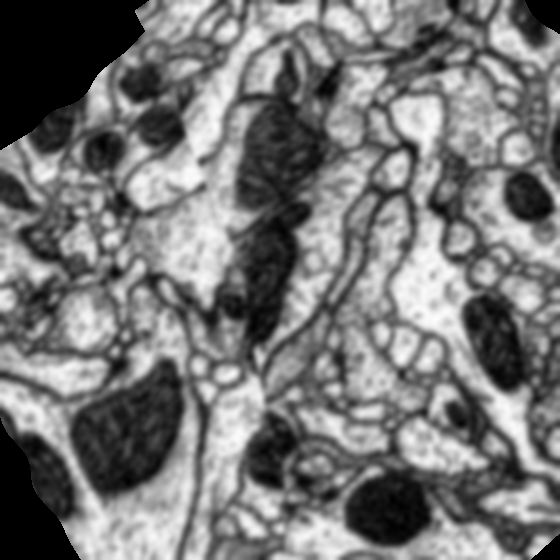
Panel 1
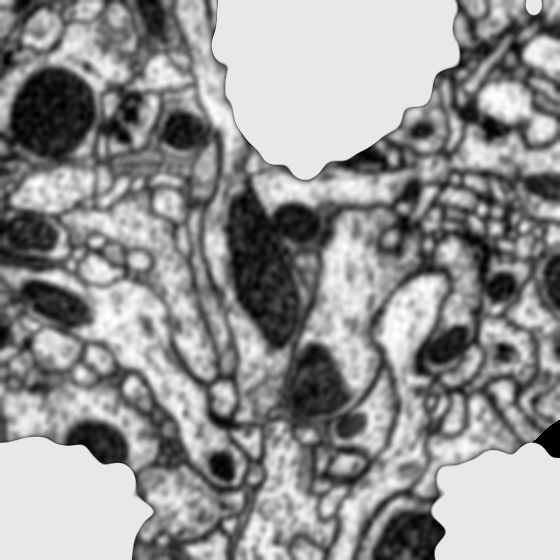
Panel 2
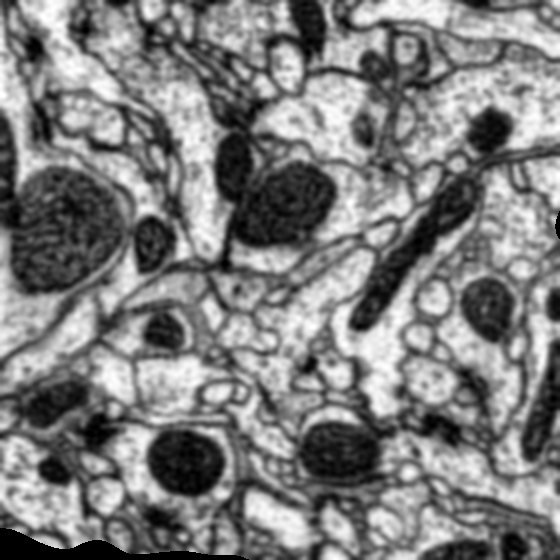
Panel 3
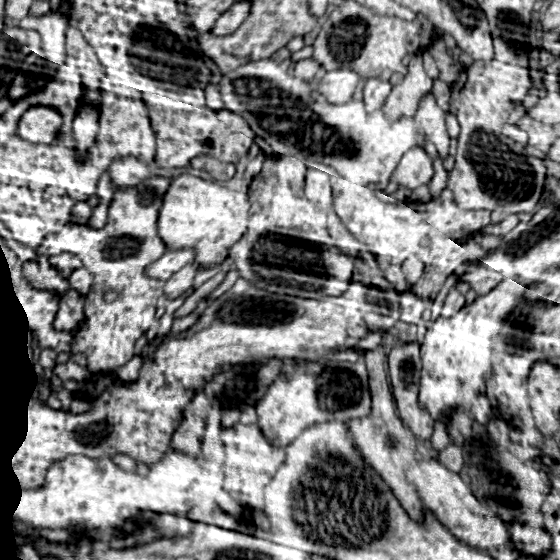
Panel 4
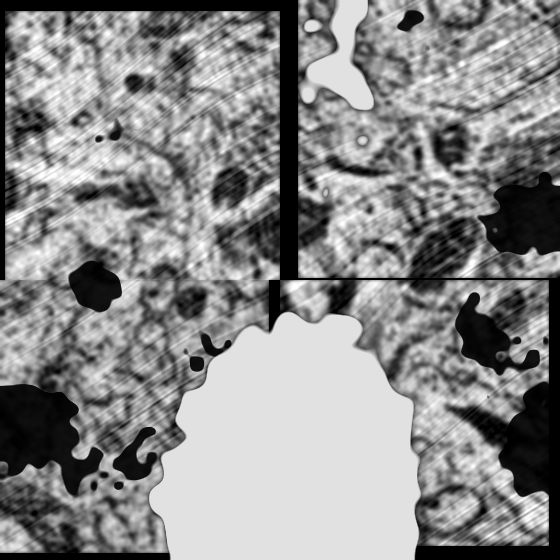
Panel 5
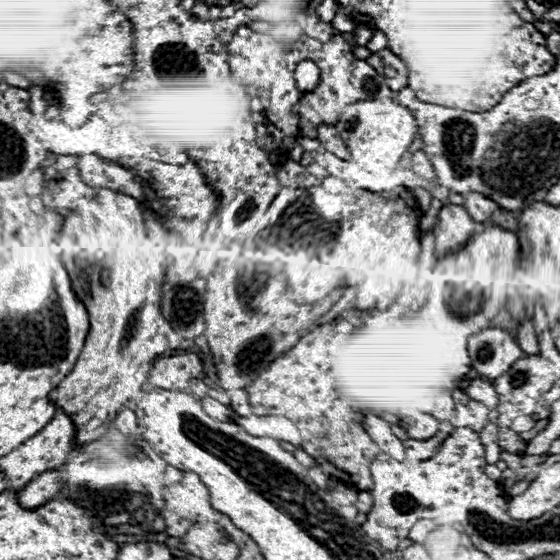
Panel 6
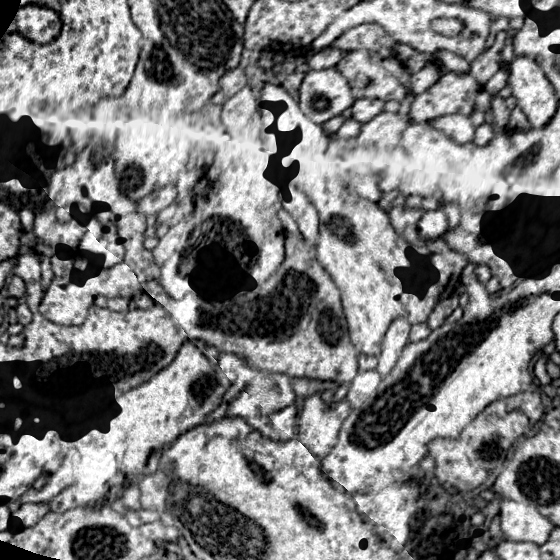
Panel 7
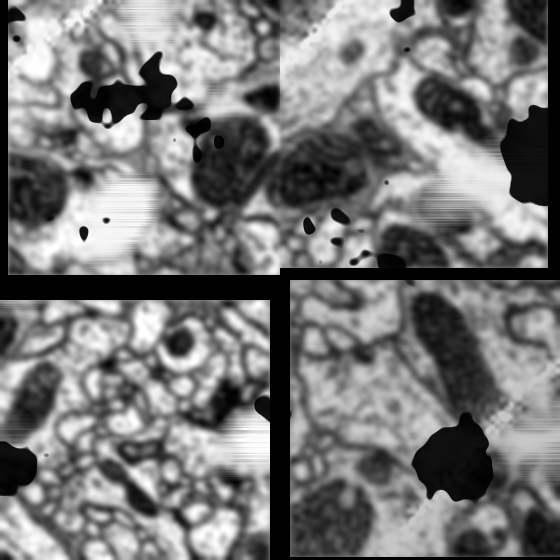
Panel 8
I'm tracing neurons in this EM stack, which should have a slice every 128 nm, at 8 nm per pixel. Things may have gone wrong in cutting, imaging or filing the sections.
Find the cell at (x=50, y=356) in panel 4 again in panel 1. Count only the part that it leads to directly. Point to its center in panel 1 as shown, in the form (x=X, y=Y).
(x=72, y=176)

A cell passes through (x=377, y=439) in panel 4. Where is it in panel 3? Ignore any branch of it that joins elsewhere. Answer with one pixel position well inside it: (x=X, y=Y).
(x=188, y=288)

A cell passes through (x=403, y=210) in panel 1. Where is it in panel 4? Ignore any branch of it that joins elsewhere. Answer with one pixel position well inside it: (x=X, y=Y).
(x=395, y=231)

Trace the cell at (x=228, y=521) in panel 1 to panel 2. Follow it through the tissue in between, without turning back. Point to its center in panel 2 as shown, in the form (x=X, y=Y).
(x=180, y=58)

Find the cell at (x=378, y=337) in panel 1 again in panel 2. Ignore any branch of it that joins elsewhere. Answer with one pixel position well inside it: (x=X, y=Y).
(x=137, y=261)

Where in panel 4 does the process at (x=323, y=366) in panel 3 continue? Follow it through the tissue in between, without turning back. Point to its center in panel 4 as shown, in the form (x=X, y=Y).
(x=416, y=168)

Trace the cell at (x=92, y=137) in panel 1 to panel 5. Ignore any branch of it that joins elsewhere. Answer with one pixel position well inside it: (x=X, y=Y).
(x=250, y=35)

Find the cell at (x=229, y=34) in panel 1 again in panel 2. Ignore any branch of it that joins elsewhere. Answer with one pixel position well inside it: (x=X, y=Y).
(x=441, y=405)

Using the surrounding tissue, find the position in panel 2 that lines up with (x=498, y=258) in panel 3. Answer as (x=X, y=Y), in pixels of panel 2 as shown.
(x=147, y=476)

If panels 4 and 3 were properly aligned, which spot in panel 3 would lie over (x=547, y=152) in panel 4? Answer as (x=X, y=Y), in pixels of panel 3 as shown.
(x=381, y=501)

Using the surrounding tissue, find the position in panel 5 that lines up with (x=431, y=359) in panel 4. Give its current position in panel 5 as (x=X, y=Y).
(x=453, y=385)

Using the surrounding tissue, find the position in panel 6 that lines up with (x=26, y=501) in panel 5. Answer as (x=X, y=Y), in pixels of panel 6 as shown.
(x=340, y=536)

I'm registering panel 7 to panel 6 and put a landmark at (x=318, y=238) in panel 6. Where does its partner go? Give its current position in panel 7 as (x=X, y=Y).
(x=227, y=236)

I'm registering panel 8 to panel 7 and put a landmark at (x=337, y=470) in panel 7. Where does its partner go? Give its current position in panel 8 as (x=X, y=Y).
(x=397, y=77)

